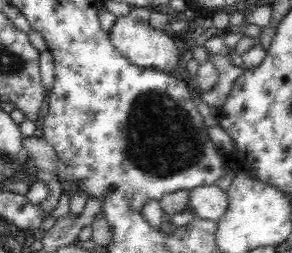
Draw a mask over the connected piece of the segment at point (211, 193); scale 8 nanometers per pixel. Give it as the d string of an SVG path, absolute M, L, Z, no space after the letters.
M203 185L190 191L188 204L191 204L193 214L202 221L218 222L225 214L227 204L226 192L221 191L217 185Z

